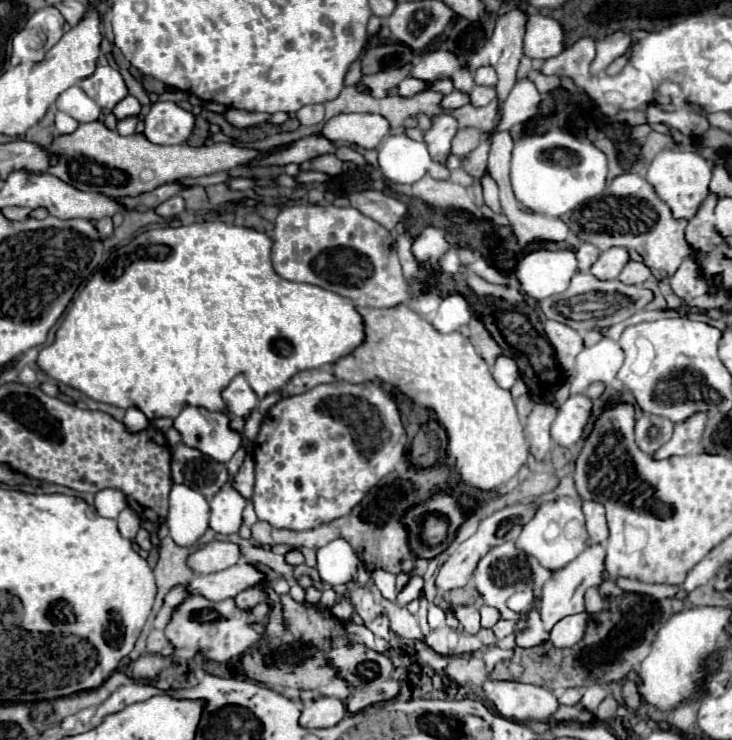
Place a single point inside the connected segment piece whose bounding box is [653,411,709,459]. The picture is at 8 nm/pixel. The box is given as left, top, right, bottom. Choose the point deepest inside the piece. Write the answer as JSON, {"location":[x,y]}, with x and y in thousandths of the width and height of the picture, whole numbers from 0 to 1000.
{"location":[937,595]}

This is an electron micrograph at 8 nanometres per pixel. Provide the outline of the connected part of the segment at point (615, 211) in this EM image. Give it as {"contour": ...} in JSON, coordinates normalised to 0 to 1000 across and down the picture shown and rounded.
{"contour":[[[851,234],[840,239],[818,266],[799,272],[780,291],[780,312],[788,323],[813,331],[821,339],[840,331],[867,334],[878,345],[881,358],[892,366],[895,377],[917,374],[930,353],[947,342],[936,323],[936,307],[939,299],[919,296],[914,277],[903,272],[892,250],[870,234]]]}

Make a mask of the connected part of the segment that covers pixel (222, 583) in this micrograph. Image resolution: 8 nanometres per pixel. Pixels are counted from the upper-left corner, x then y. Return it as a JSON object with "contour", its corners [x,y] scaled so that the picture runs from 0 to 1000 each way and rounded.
{"contour":[[[324,761],[307,772],[286,774],[286,777],[266,777],[255,796],[264,804],[277,804],[286,812],[305,812],[310,807],[321,807],[335,796],[351,793],[362,796],[362,774],[354,772],[346,761]]]}

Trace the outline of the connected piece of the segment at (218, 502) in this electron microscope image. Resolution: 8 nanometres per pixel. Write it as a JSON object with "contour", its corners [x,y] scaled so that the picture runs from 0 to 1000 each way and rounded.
{"contour":[[[310,653],[305,655],[305,661],[288,674],[286,685],[291,688],[288,699],[286,699],[286,712],[291,712],[291,718],[313,723],[313,720],[324,720],[327,712],[332,709],[332,688],[335,688],[335,674]]]}

